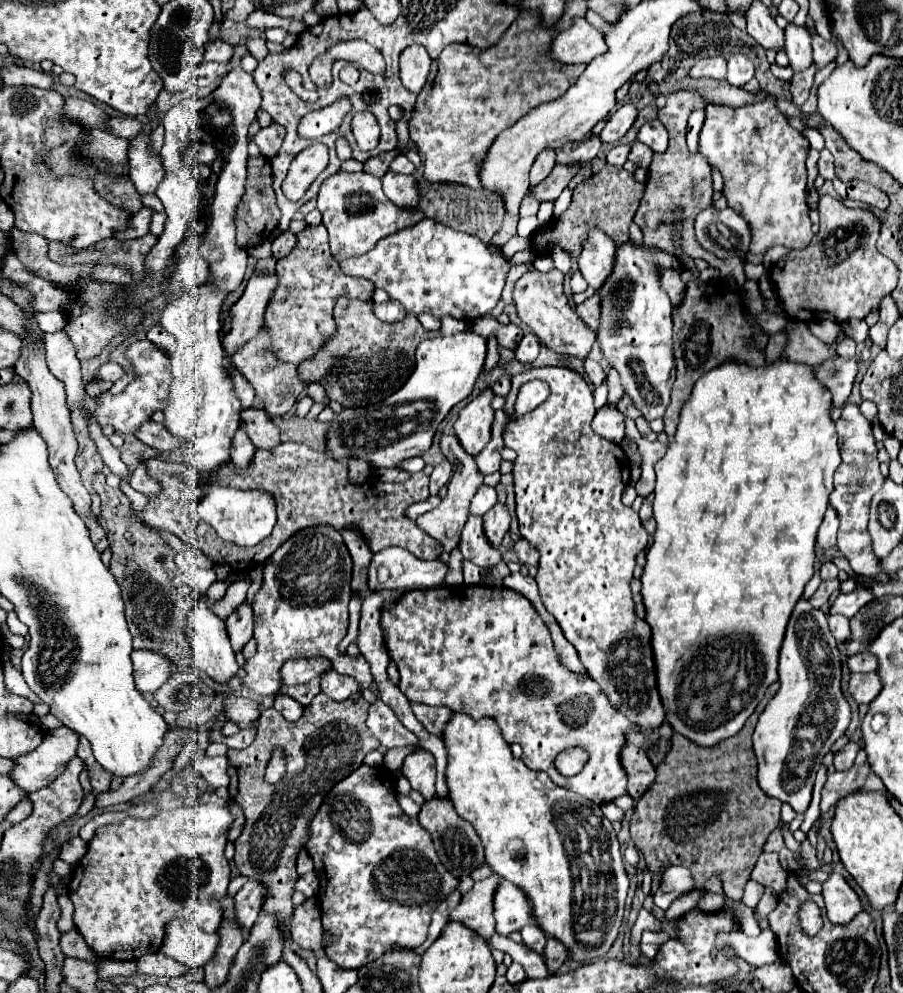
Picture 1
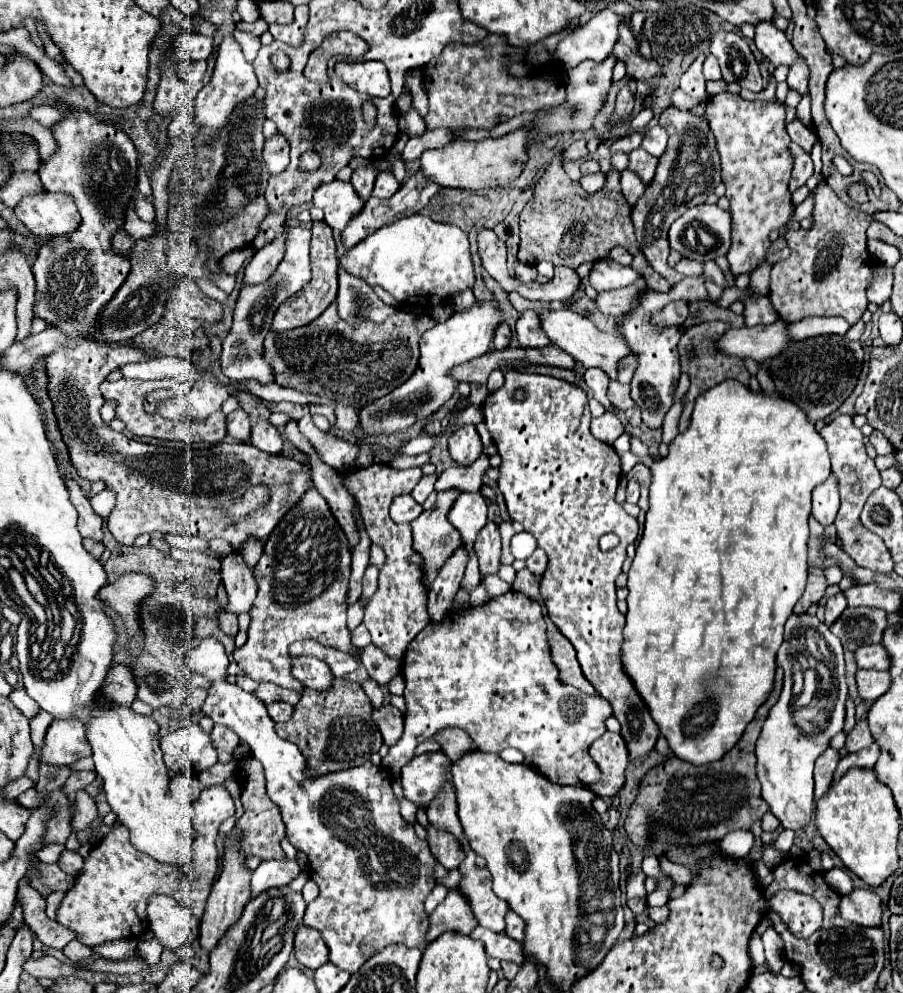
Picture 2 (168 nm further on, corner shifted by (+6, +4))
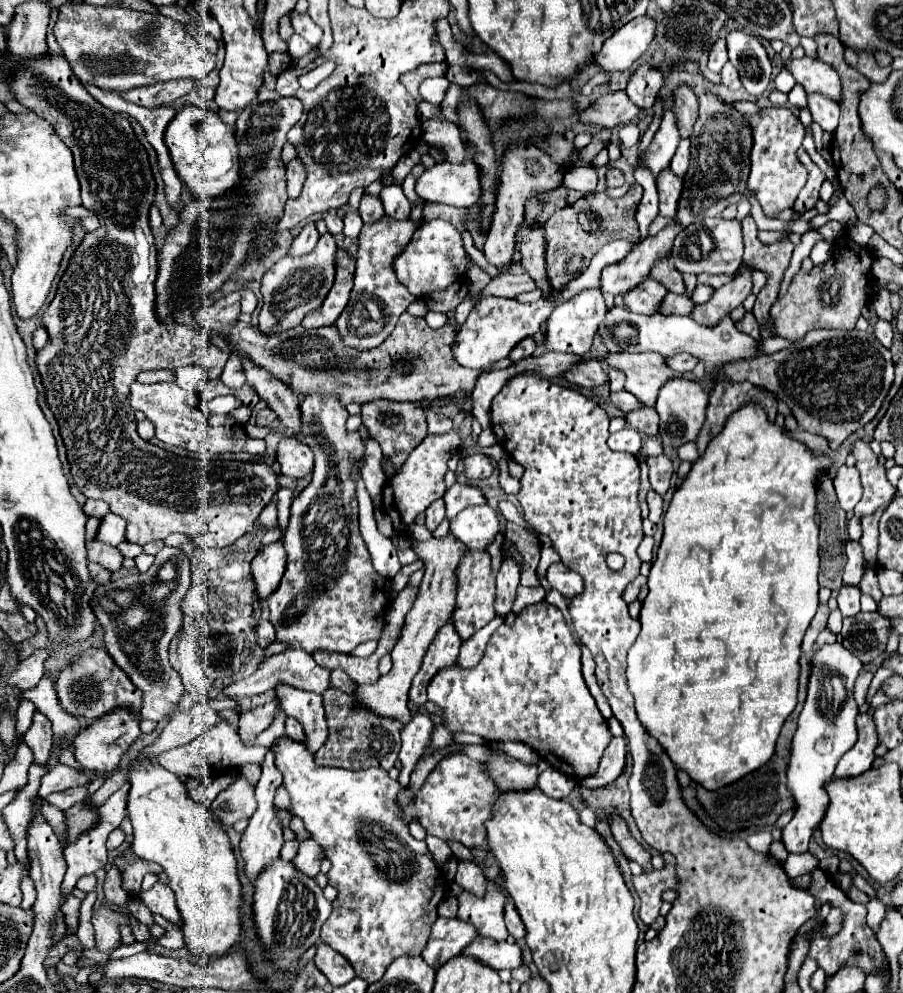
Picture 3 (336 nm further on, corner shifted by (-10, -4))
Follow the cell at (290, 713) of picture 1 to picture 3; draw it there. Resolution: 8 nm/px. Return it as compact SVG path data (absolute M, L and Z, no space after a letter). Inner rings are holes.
M296 718L286 720L286 736L292 738L294 742L304 742L304 730Z

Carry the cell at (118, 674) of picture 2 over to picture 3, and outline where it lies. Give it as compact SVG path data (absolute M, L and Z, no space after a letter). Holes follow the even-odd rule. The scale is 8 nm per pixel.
M114 710L112 714L92 722L88 728L80 730L80 734L74 740L74 756L88 770L110 772L110 770L114 770L122 762L124 754L130 750L132 742L138 736L140 736L140 724L136 720L136 714L128 712L128 710Z

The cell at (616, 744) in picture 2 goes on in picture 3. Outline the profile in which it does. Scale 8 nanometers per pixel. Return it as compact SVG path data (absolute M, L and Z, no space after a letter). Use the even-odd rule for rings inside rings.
M612 738L612 742L608 744L608 748L600 760L596 774L592 774L588 778L580 778L578 784L584 788L608 786L622 774L624 762L626 762L626 742L624 742L624 738Z

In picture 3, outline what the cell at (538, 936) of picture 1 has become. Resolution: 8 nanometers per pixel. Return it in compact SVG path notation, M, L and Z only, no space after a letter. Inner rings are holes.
M508 898L506 908L504 908L504 916L506 916L506 928L510 932L510 936L514 936L514 940L522 940L524 938L524 924L520 920L518 910L514 908L514 902Z

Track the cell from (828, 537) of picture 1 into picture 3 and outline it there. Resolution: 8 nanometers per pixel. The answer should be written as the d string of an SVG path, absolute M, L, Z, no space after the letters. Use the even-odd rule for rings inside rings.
M854 466L838 468L838 472L834 476L834 488L836 488L838 504L844 508L844 512L852 512L862 496L860 472Z

